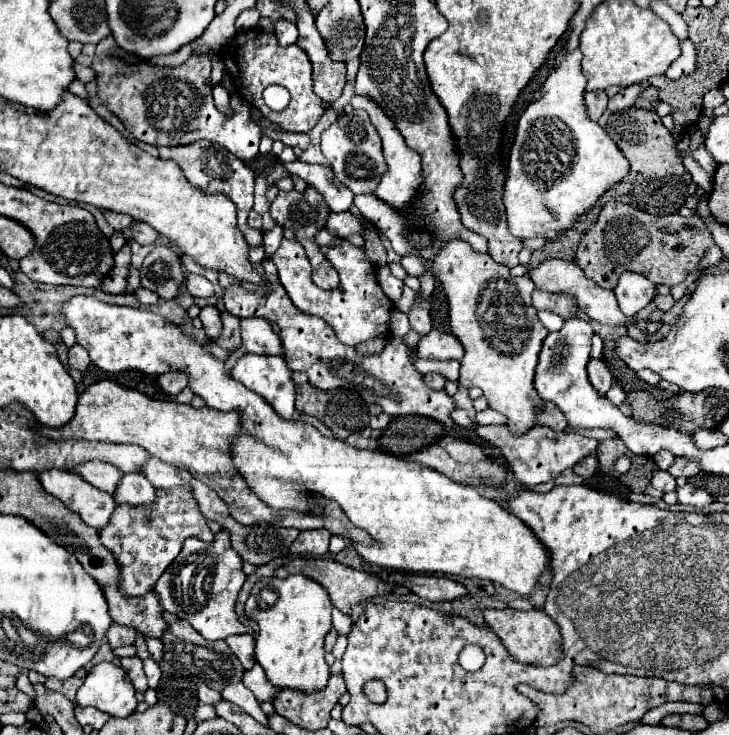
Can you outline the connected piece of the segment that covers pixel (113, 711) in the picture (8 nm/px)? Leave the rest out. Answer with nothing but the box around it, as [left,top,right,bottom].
[77,662,137,718]

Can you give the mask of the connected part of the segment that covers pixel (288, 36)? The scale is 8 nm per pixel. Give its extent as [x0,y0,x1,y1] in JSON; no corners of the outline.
[273,18,297,46]

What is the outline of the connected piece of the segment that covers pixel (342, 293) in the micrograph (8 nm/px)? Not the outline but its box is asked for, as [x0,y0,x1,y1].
[271,238,393,346]

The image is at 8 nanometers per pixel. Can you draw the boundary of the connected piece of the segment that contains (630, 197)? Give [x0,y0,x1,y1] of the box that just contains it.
[557,106,697,246]

